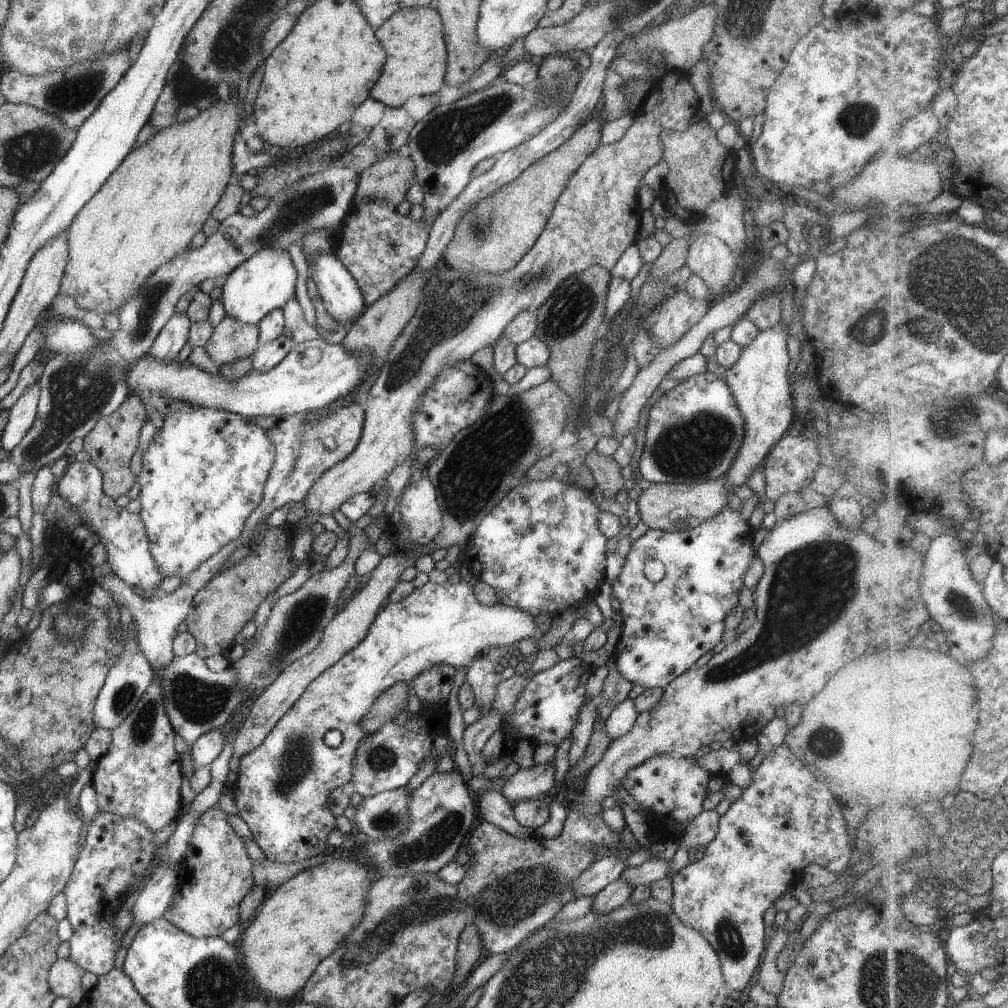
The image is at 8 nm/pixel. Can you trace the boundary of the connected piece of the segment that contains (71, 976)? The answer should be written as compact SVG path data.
M68 958L57 959L47 970L47 986L55 997L70 998L72 1005L77 1005L84 996L80 986L80 978L84 974Z

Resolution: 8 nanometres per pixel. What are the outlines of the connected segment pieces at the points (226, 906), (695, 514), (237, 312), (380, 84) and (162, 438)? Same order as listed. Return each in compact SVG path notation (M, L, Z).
M214 805L205 810L189 838L181 867L179 890L174 904L162 918L193 938L219 937L239 920L239 903L254 886L253 862L243 842L225 820L225 812Z
M723 478L707 480L694 485L656 484L642 490L637 497L639 519L648 529L658 529L664 532L685 531L707 518L713 518L725 509L727 504L727 488Z
M261 248L227 275L219 302L223 306L225 316L233 318L233 322L237 320L241 324L256 326L265 314L282 308L289 298L295 297L295 282L296 270L288 252Z
M432 5L395 11L374 31L374 36L381 44L386 60L368 97L385 107L401 107L410 97L433 95L441 89L446 68L446 46L441 18Z
M183 404L179 410L173 410L169 412L165 418L162 418L163 424L161 428L155 431L153 438L147 450L142 454L142 464L139 474L137 474L136 481L140 486L139 495L136 499L141 503L141 510L139 510L139 518L143 522L145 528L145 538L149 542L149 554L159 570L161 576L171 577L179 576L180 579L185 578L191 570L195 570L205 558L209 558L211 554L215 554L221 546L225 546L227 542L231 542L233 538L239 536L243 524L247 516L251 514L251 510L259 504L263 493L264 483L267 480L267 474L269 474L269 468L273 463L273 456L275 456L275 448L271 444L271 440L267 438L265 430L247 422L243 416L239 414L231 413L228 411L211 409L210 407L193 407L190 404Z

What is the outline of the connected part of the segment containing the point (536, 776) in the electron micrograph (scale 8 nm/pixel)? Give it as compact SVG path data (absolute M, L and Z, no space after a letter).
M535 764L530 768L519 768L507 776L501 786L501 795L511 806L517 802L537 799L545 793L551 793L555 766L549 764Z

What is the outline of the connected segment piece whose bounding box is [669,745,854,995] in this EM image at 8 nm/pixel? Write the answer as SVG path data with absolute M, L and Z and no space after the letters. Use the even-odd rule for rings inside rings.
M775 746L773 750L769 750L769 754L764 756L761 760L761 764L751 772L751 782L745 786L741 796L737 800L731 801L731 806L727 808L727 812L719 818L717 832L715 832L715 837L707 846L703 852L703 858L697 860L695 863L690 863L684 868L681 868L678 872L675 872L671 876L671 885L673 892L671 893L671 900L669 904L677 919L683 922L685 925L689 925L690 928L697 930L700 936L705 938L705 941L715 950L717 958L719 960L719 966L721 966L721 976L723 976L723 982L725 986L731 991L732 995L737 994L753 977L753 972L755 968L761 966L759 957L763 955L765 946L765 931L767 925L763 920L763 912L773 905L776 898L779 898L782 893L786 893L786 886L790 883L796 881L800 878L801 873L808 864L817 864L823 866L828 870L829 873L833 873L835 876L840 876L840 874L845 874L846 869L848 873L851 873L851 865L854 865L852 860L849 860L849 856L852 856L851 852L851 836L849 835L850 829L846 824L846 821L842 816L841 804L839 804L833 794L830 794L829 790L821 784L821 782L815 780L813 774L805 768L805 764L793 756L789 752L787 746Z

